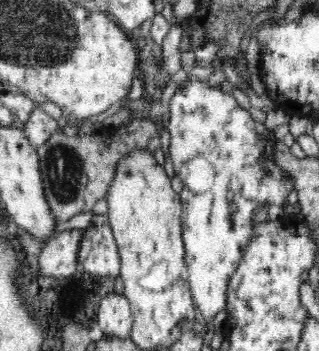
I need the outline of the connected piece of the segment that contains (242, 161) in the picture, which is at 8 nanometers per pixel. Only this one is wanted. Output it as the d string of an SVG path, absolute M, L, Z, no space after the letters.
M184 86L182 93L172 96L168 108L168 154L173 162L175 176L180 178L184 186L179 195L182 201L181 221L189 290L202 318L211 327L212 318L222 311L226 312L228 282L240 265L244 248L254 236L252 211L259 204L283 206L295 182L274 161L276 140L273 133L266 125L254 122L250 113L238 105L233 95L200 86Z

